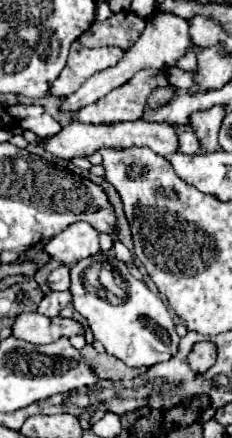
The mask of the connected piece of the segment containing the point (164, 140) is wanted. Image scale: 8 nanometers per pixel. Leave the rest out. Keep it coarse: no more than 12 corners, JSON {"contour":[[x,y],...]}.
{"contour":[[70,122],[40,146],[64,160],[142,146],[170,158],[166,124]]}

